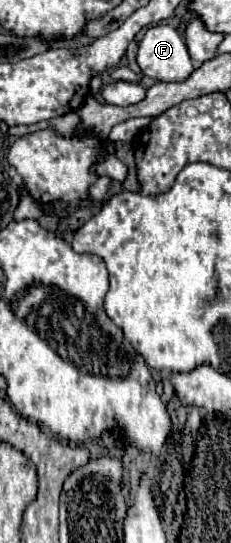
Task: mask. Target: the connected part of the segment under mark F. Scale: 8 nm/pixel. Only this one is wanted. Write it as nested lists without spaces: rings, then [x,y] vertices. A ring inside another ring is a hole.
[[[169,24],[151,26],[139,42],[137,64],[153,80],[179,82],[193,72],[183,36]]]

